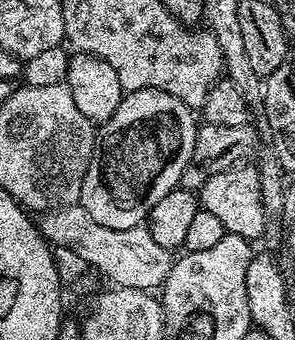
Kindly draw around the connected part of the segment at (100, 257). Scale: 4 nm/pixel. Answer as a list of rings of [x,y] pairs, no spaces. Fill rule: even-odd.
[[[79,203],[49,210],[39,218],[37,229],[50,245],[68,247],[84,259],[89,268],[106,275],[117,288],[155,290],[154,287],[159,288],[164,283],[174,264],[171,250],[155,242],[147,226],[124,229],[103,227]]]

